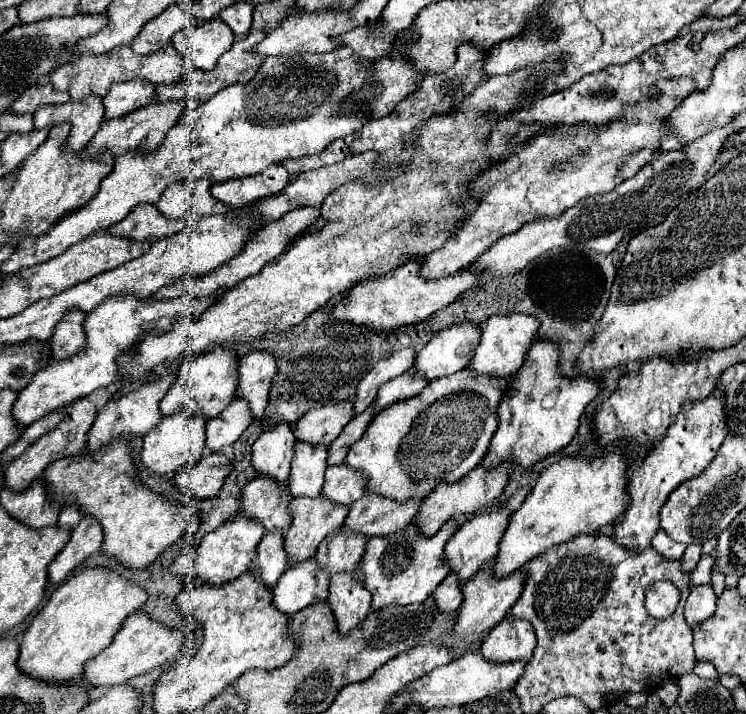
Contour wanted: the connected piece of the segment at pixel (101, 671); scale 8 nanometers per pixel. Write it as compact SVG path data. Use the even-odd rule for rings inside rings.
M133 613L121 627L121 631L113 637L113 643L103 649L97 657L85 663L85 679L93 687L111 687L119 683L127 683L131 677L143 675L165 661L173 659L185 645L189 643L187 635L179 629L171 629L159 621L153 621L147 613Z

